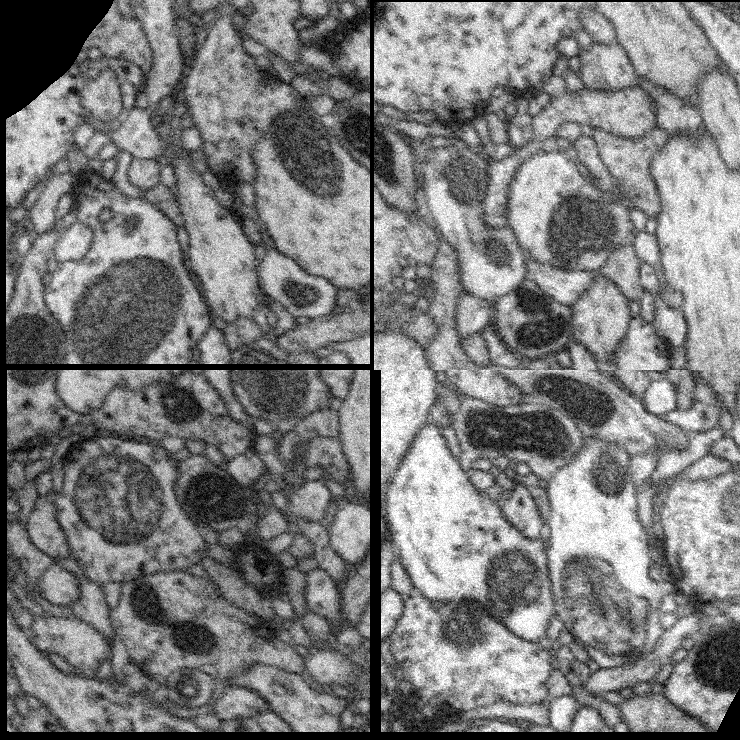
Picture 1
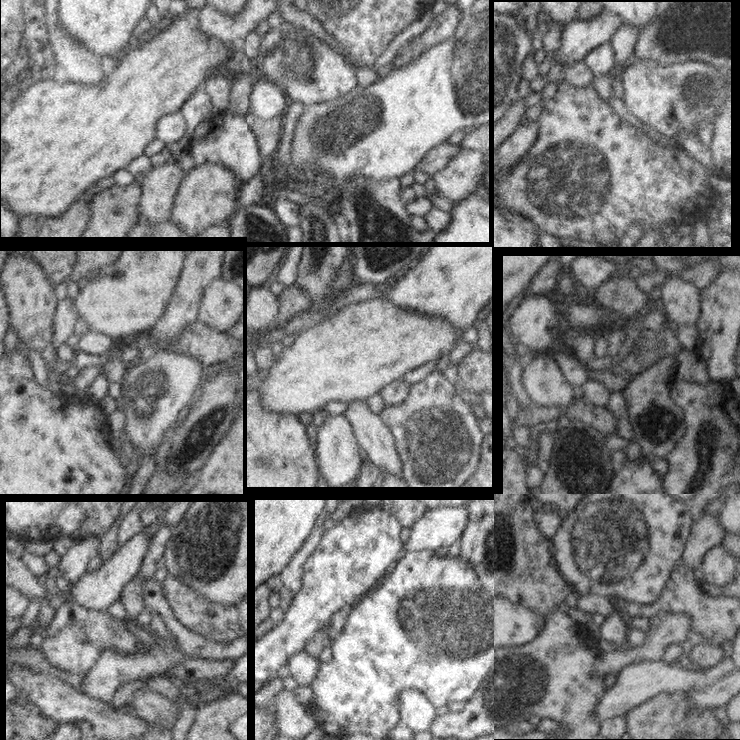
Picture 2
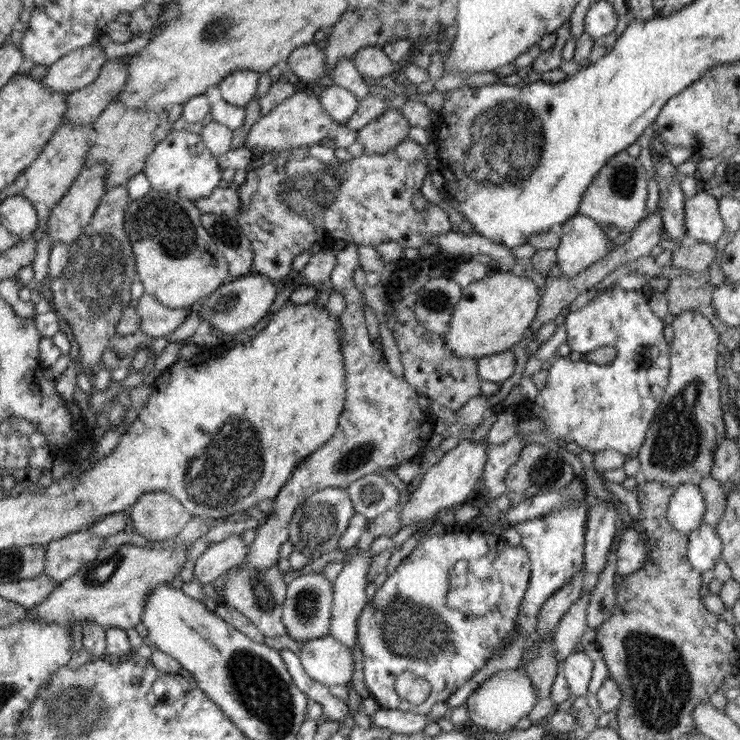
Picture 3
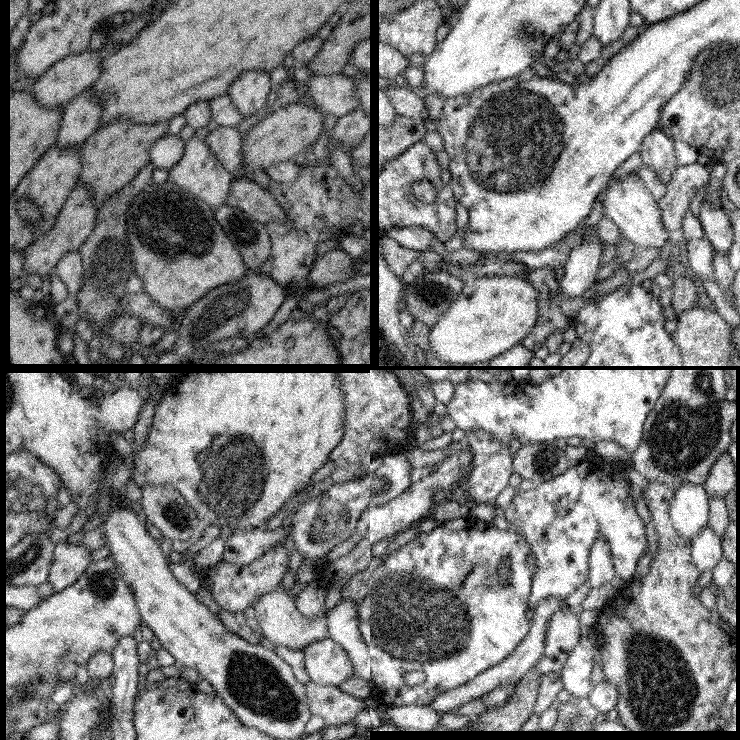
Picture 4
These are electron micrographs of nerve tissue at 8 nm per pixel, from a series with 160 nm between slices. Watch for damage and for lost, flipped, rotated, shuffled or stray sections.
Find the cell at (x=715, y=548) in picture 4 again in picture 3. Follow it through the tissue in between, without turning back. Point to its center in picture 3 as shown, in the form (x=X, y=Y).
(x=705, y=551)

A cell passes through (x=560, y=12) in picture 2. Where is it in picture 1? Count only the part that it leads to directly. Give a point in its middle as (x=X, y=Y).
(x=654, y=714)

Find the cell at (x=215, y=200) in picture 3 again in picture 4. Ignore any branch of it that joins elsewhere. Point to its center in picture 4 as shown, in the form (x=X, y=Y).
(x=247, y=195)

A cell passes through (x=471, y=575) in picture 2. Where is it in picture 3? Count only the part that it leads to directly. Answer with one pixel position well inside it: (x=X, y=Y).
(x=407, y=628)

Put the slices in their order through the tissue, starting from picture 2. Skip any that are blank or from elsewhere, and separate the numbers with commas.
2, 1, 4, 3

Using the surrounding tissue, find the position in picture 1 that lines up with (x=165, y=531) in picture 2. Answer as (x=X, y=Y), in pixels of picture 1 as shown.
(x=330, y=108)

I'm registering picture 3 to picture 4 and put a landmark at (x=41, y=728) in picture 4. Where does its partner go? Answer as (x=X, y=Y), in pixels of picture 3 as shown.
(x=35, y=725)

